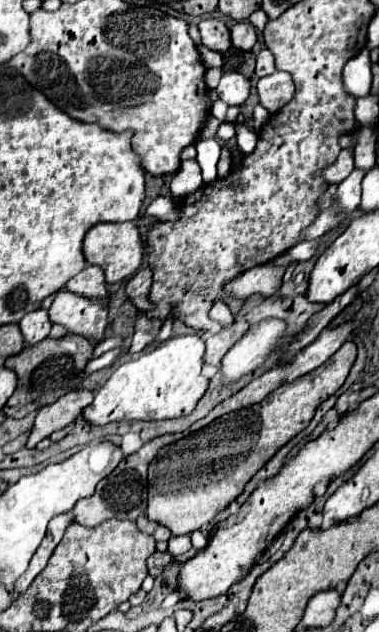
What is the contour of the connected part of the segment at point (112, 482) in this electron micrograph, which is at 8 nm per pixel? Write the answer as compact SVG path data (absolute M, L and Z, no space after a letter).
M189 430L181 432L181 434L167 434L167 436L153 438L151 442L143 444L135 454L123 458L119 462L119 466L107 478L103 478L99 482L99 486L91 498L83 498L73 506L73 510L71 510L73 522L77 522L81 526L97 526L99 522L105 522L111 518L137 520L139 516L143 516L147 510L147 466L149 466L149 462L155 458L155 454L161 446L171 444L171 442L175 442L187 434L189 434Z

